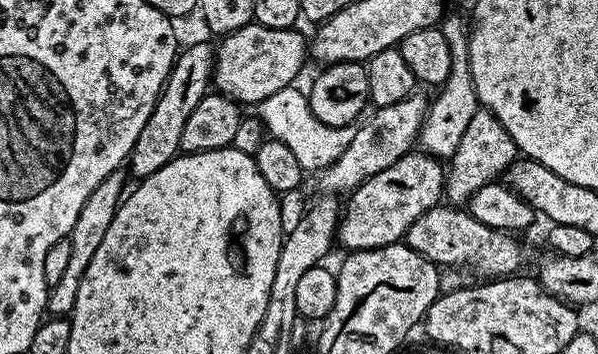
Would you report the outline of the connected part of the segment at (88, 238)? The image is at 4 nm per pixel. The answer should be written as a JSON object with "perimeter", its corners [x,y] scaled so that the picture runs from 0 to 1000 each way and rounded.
{"perimeter":[[[206,477],[194,480],[184,497],[177,497],[177,508],[171,508],[171,520],[164,520],[164,531],[151,542],[151,554],[144,554],[144,576],[137,576],[137,599],[130,599],[130,621],[124,621],[124,644],[112,667],[117,678],[117,737],[110,771],[104,777],[104,791],[97,791],[97,802],[84,811],[80,825],[77,876],[82,890],[119,890],[130,836],[130,802],[137,802],[137,780],[144,757],[151,757],[151,734],[157,734],[157,712],[164,712],[164,689],[171,689],[177,653],[184,644],[184,621],[191,621],[194,590],[201,585],[209,556],[207,492]]]}

